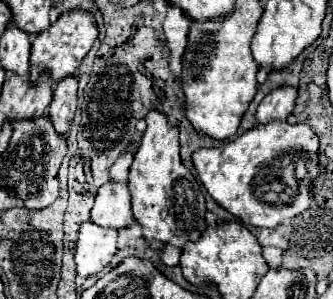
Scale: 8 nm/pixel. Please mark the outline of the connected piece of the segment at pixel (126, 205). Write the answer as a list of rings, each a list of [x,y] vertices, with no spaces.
[[[105,183],[95,197],[91,209],[91,221],[105,229],[123,229],[133,225],[131,197],[125,183]]]

